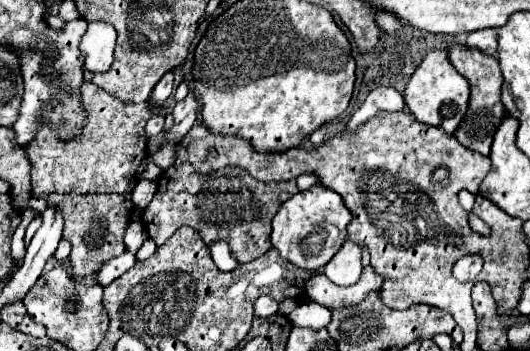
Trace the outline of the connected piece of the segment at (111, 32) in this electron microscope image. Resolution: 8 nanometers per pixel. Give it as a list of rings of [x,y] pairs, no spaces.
[[[91,21],[79,45],[85,57],[85,69],[89,69],[91,73],[105,73],[113,63],[115,39],[117,31],[111,25]]]

